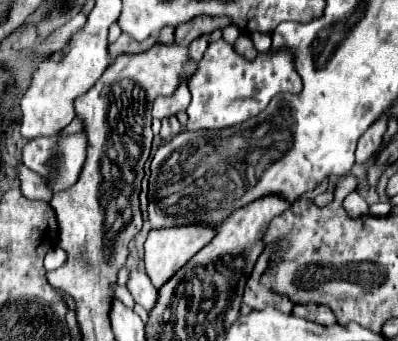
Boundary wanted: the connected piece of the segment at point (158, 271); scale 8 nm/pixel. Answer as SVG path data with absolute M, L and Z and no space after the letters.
M183 225L183 227L165 227L151 229L145 241L145 271L155 287L161 287L169 281L201 247L205 247L217 233L217 227L209 225Z

